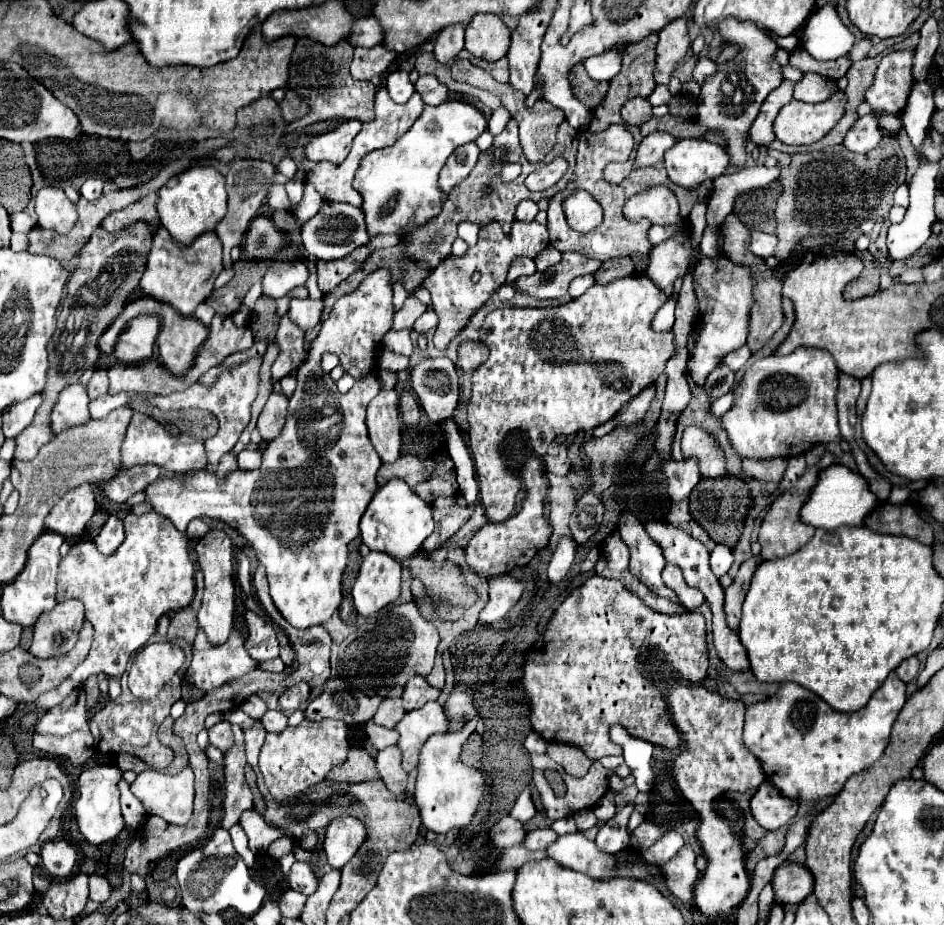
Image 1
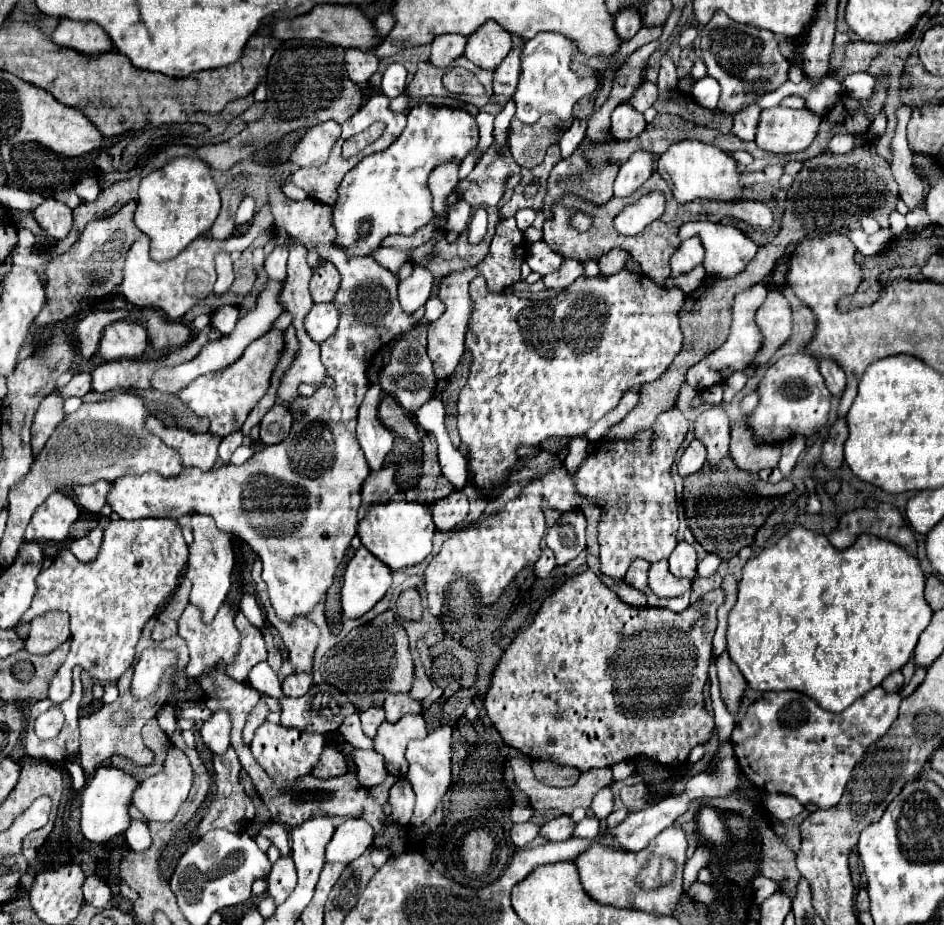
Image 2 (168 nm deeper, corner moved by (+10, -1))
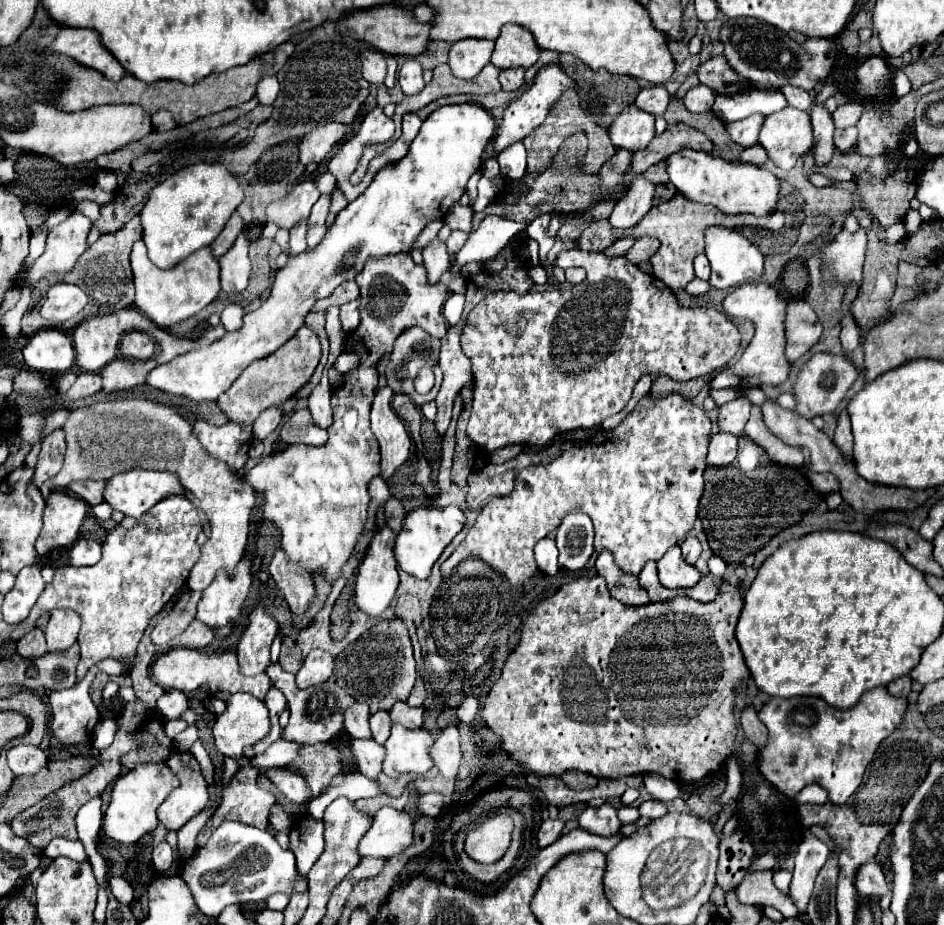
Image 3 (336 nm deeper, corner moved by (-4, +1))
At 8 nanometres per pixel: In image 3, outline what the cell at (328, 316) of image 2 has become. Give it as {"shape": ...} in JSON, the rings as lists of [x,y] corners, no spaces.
{"shape":[[[355,300],[355,302],[343,304],[339,320],[341,320],[345,332],[353,332],[359,326],[359,302]]]}

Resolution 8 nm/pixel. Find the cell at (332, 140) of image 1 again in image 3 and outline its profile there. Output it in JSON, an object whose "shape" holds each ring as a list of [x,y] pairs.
{"shape":[[[331,122],[311,130],[303,142],[299,144],[299,160],[301,164],[319,164],[329,158],[337,144],[345,138],[345,124]]]}

